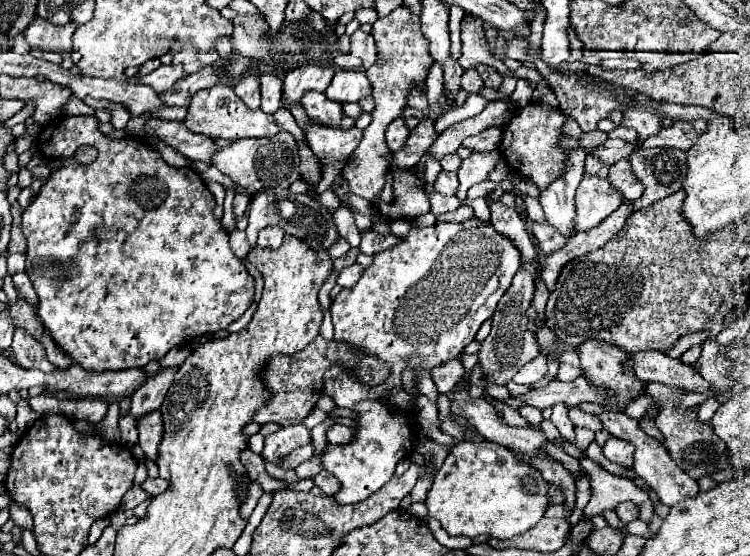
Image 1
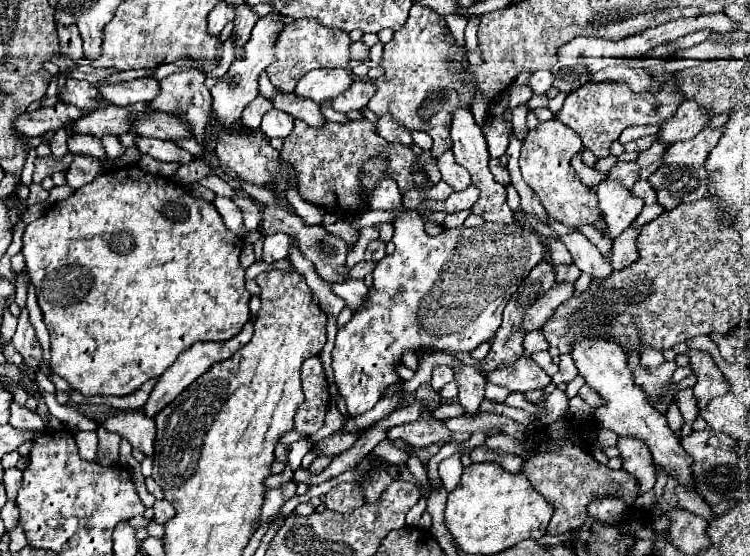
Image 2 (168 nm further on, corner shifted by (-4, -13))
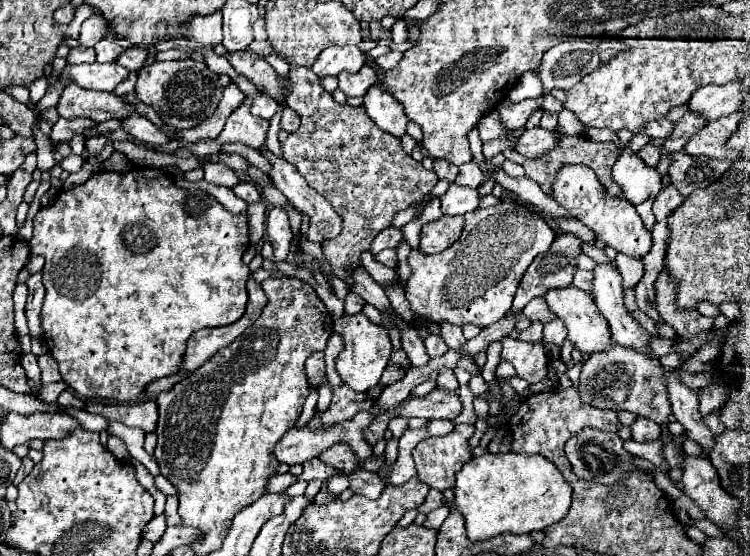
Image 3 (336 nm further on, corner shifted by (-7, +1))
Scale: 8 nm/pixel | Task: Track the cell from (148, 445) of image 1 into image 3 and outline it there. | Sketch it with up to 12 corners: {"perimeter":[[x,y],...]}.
{"perimeter":[[152,400],[104,406],[88,402],[84,410],[108,420],[156,430],[158,406]]}

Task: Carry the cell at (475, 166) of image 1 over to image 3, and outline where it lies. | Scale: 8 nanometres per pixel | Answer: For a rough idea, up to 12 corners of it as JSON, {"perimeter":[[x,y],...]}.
{"perimeter":[[456,184],[442,200],[442,214],[468,214],[480,204],[476,190]]}

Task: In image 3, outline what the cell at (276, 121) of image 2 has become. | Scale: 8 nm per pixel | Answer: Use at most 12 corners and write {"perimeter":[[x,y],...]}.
{"perimeter":[[286,106],[282,130],[290,134],[300,126],[300,116]]}

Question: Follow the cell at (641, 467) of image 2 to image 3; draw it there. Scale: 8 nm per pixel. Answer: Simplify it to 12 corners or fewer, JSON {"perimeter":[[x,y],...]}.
{"perimeter":[[638,416],[632,428],[636,442],[660,438],[660,426]]}

